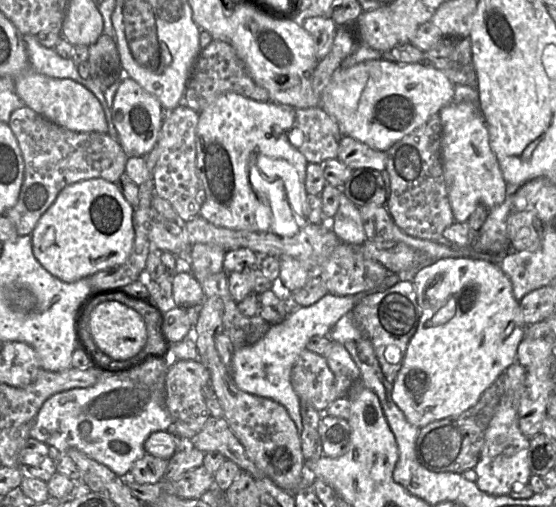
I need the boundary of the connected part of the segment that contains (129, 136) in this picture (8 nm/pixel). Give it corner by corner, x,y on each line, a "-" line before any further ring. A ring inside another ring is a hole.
130,77
122,80
110,108
118,141
129,157
147,156
156,146
164,120
164,109
158,99

